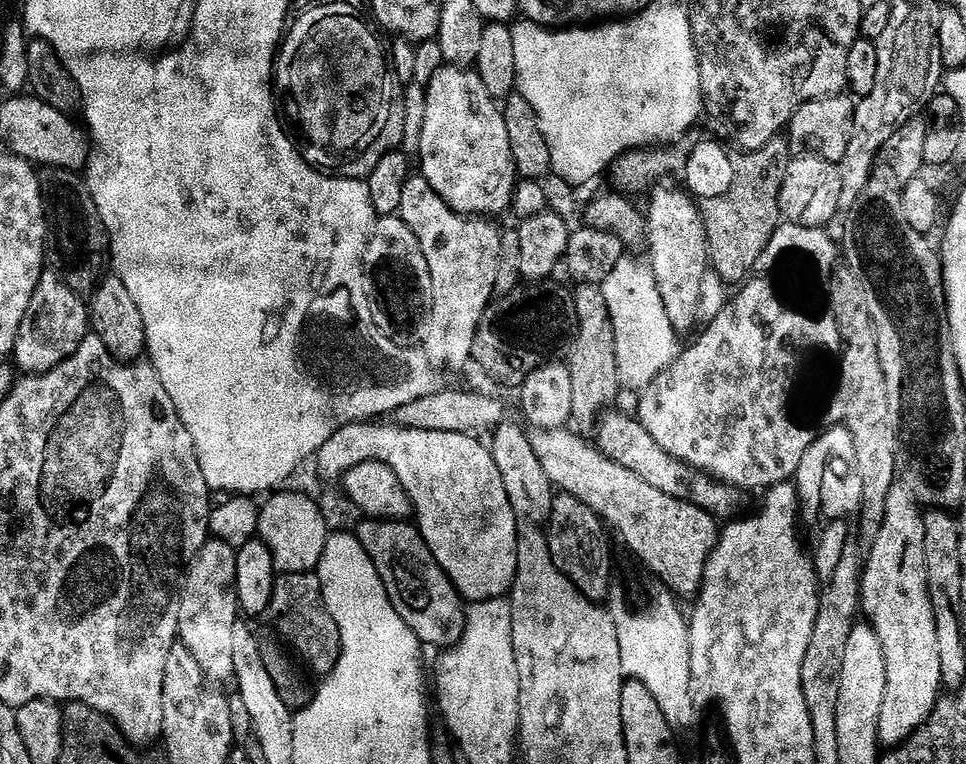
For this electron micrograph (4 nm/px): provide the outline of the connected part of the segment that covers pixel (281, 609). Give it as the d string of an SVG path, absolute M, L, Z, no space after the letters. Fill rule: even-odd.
M294 572L281 575L274 584L272 600L268 614L280 634L279 639L299 658L306 662L307 666L319 678L326 678L337 666L340 660L340 631L337 623L327 612L323 604L323 588L317 573Z

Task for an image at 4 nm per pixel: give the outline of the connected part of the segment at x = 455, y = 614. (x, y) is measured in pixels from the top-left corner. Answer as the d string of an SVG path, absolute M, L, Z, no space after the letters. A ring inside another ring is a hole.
M408 522L368 523L372 524L364 524L358 529L360 544L364 548L364 553L374 562L396 613L406 622L406 626L412 628L413 634L420 639L421 645L428 647L429 644L432 648L440 648L439 650L453 648L464 633L466 604L459 590L452 585L452 580L436 565L436 560L424 545L424 539L420 537L420 529Z

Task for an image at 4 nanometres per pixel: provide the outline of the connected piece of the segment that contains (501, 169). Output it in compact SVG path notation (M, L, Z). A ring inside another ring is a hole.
M443 66L427 85L428 112L422 121L418 136L418 150L422 168L420 174L429 182L431 188L459 215L490 216L511 207L518 174L512 160L509 135L505 128L503 115L496 111L489 118L477 112L470 90L470 82L456 66Z

